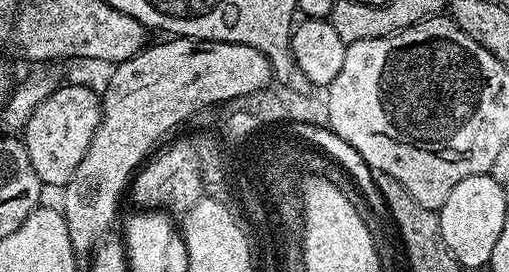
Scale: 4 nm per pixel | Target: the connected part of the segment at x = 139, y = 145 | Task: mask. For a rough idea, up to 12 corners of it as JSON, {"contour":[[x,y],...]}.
{"contour":[[172,36],[119,63],[58,203],[77,256],[195,110],[273,81],[246,44]]}

